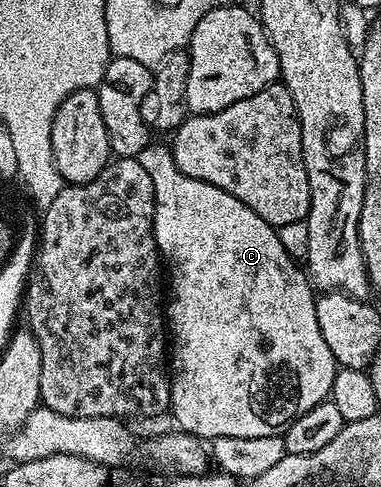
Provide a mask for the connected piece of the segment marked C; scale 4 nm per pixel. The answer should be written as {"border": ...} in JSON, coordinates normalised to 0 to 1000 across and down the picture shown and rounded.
{"border":[[[399,292],[370,308],[360,324],[381,349],[391,349],[391,366],[402,366],[402,398],[407,400],[407,437],[402,439],[402,480],[417,507],[420,528],[449,548],[449,591],[444,583],[444,614],[433,624],[433,665],[444,676],[446,696],[454,700],[454,721],[444,731],[449,774],[449,834],[446,852],[459,852],[459,862],[478,885],[499,895],[520,895],[535,908],[564,903],[572,895],[591,899],[706,899],[730,895],[769,869],[801,842],[822,842],[845,821],[861,819],[869,795],[879,782],[885,749],[874,735],[874,719],[853,702],[843,686],[843,669],[832,657],[832,600],[808,575],[808,563],[777,536],[748,522],[748,505],[738,505],[730,474],[696,456],[643,415],[612,407],[591,390],[570,382],[549,382],[549,374],[528,374],[517,366],[496,366],[459,337],[446,302],[436,294]]]}

